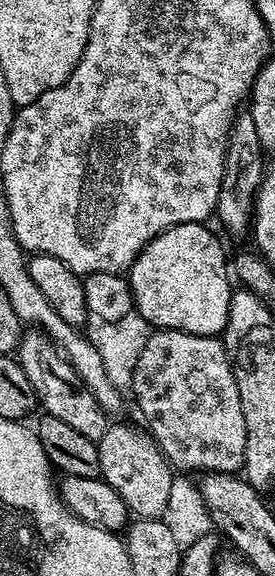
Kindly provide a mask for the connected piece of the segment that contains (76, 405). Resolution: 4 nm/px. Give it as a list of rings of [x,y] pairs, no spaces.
[[[26,331],[22,334],[16,350],[24,375],[28,375],[28,383],[32,383],[34,395],[39,406],[43,405],[46,413],[56,415],[63,423],[70,424],[75,431],[88,439],[98,441],[104,435],[108,424],[108,415],[98,406],[92,391],[76,375],[76,371],[58,352],[57,347],[49,341],[45,334],[38,331]]]

